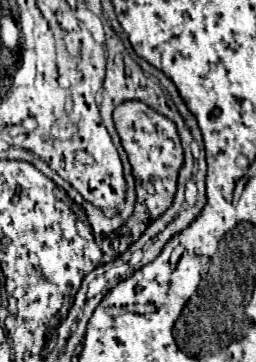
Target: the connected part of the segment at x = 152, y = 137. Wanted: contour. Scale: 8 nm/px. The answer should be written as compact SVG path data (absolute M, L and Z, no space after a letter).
M122 102L114 110L114 122L136 178L136 208L130 216L130 222L136 222L134 228L140 228L140 222L156 220L172 204L176 192L176 178L184 162L184 154L176 124L170 118L158 114L154 108L146 106L144 102Z

